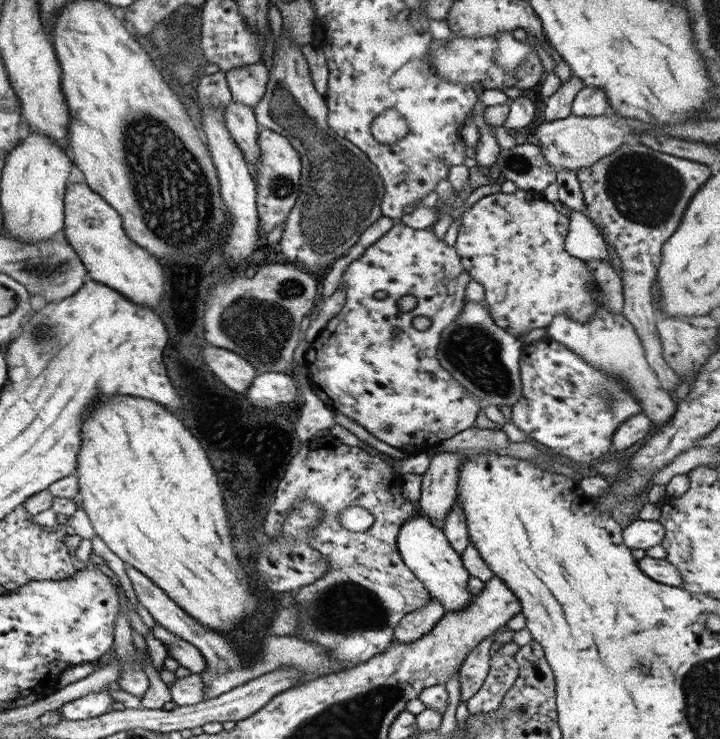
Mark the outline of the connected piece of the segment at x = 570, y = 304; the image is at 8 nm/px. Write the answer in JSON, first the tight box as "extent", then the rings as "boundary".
{"extent":[454,191,595,337],"boundary":[[[536,191],[489,194],[462,210],[454,249],[470,278],[483,286],[483,302],[493,322],[511,336],[519,337],[519,334],[525,334],[533,328],[546,328],[553,316],[561,312],[575,322],[585,322],[589,316],[593,316],[595,305],[589,293],[594,282],[592,264],[571,256],[563,248],[568,226],[567,216],[557,211]]]}

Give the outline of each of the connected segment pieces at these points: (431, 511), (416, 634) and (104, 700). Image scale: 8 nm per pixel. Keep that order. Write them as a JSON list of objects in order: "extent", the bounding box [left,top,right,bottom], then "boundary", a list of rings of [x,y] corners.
[{"extent":[419,452,459,525],"boundary":[[[440,452],[429,457],[429,467],[421,475],[419,508],[436,525],[441,525],[456,500],[459,455]]]},{"extent":[392,596,445,643],"boundary":[[[429,596],[423,607],[407,613],[401,617],[400,622],[395,625],[392,640],[401,643],[417,641],[419,637],[429,632],[433,625],[444,615],[445,608],[441,607],[435,597]]]},{"extent":[59,692,113,720],"boundary":[[[91,692],[73,701],[65,702],[59,707],[60,715],[63,719],[77,720],[97,717],[105,711],[111,711],[113,699],[104,692]]]}]

